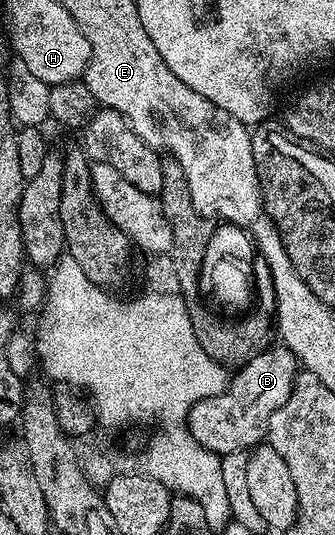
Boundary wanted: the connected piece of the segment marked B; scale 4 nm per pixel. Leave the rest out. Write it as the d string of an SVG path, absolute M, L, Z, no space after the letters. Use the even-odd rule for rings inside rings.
M271 345L265 348L229 378L224 394L200 399L192 406L187 419L189 433L198 445L219 457L232 455L235 451L251 451L265 442L270 417L286 405L286 397L290 397L297 374L298 364L289 347Z

